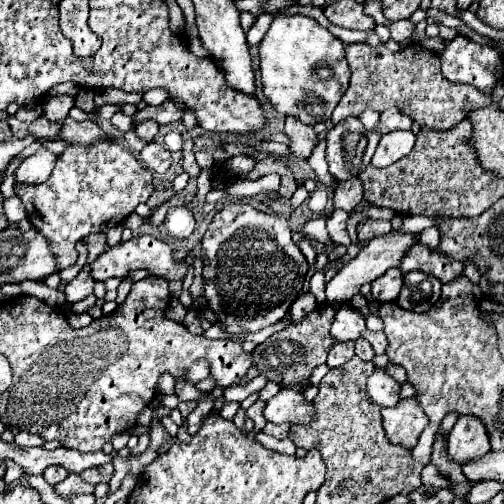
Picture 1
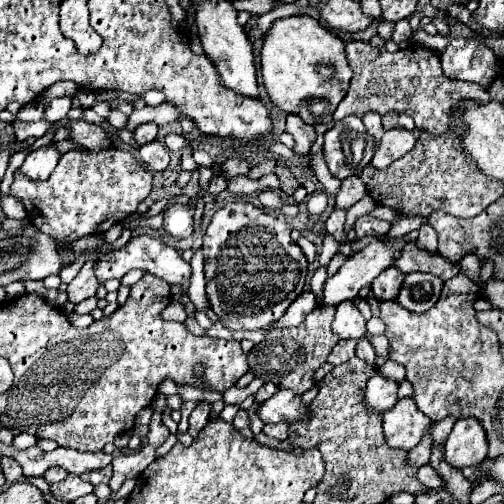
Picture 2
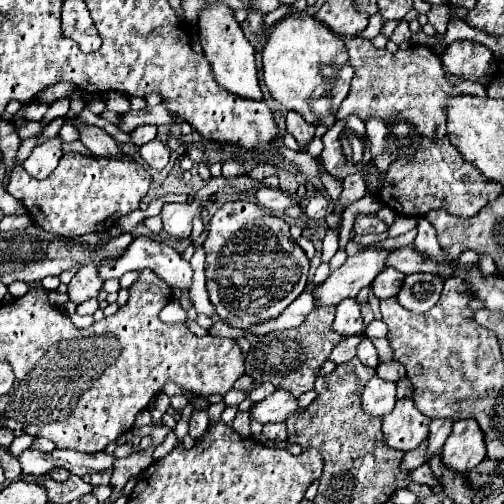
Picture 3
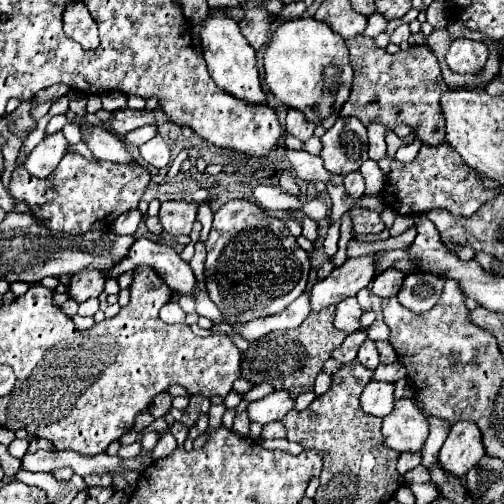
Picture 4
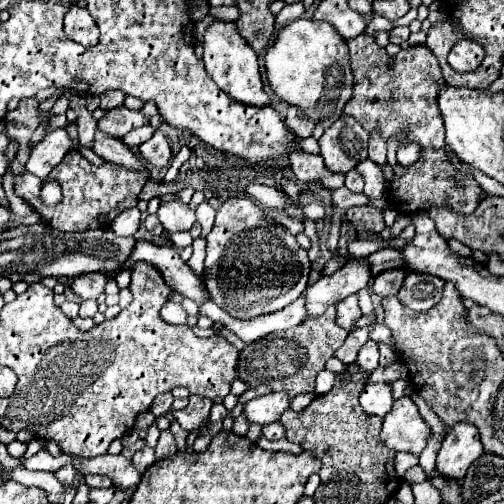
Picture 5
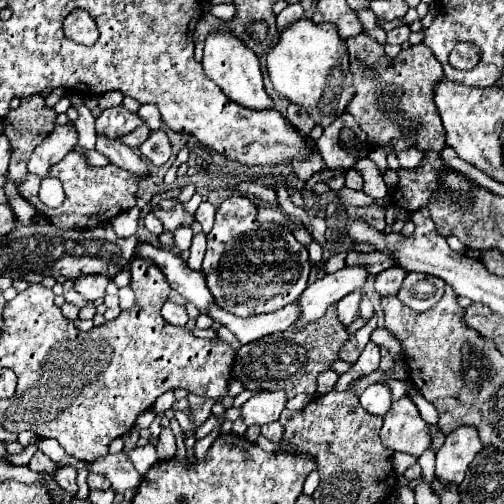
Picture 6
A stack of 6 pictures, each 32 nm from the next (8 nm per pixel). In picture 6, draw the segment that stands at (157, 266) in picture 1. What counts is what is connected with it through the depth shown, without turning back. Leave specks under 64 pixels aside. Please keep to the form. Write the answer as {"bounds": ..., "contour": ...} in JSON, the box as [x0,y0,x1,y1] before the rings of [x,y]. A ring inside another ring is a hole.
{"bounds":[134,242,214,312],"contour":[[[144,242],[144,244],[138,244],[134,258],[144,258],[144,260],[150,260],[152,264],[156,264],[164,272],[170,288],[180,292],[186,300],[194,302],[200,312],[204,312],[206,306],[214,302],[214,298],[206,286],[204,274],[188,268],[188,264],[180,258],[180,254],[176,250],[156,248],[156,246]]]}

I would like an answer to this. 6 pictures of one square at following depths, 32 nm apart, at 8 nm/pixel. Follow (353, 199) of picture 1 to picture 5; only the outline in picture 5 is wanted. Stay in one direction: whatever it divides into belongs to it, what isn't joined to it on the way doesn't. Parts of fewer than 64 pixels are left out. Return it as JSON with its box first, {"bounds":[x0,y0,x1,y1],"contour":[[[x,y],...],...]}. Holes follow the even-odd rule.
{"bounds":[344,170,364,194],"contour":[[[352,170],[352,172],[348,172],[346,174],[346,184],[344,184],[350,192],[354,192],[354,194],[360,194],[362,190],[364,190],[364,180],[362,180],[362,176],[356,172],[356,170]]]}

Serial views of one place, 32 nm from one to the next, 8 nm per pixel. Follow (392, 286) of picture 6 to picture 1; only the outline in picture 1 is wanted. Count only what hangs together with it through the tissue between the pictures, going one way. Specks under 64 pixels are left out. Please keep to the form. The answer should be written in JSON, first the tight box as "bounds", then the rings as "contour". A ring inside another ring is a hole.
{"bounds":[372,268,402,304],"contour":[[[392,268],[384,276],[372,282],[372,300],[382,304],[382,302],[396,302],[396,296],[400,294],[402,288],[402,272],[398,268]]]}

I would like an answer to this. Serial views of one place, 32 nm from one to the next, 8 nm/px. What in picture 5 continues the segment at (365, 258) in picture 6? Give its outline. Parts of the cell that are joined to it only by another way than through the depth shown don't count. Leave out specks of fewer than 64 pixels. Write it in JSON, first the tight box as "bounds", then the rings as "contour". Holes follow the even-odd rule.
{"bounds":[368,248,406,274],"contour":[[[386,248],[386,250],[378,250],[374,252],[372,256],[368,256],[370,264],[372,264],[372,274],[380,274],[384,270],[392,270],[392,268],[400,268],[400,270],[406,270],[406,264],[404,264],[404,256],[400,250],[392,250],[392,248]]]}

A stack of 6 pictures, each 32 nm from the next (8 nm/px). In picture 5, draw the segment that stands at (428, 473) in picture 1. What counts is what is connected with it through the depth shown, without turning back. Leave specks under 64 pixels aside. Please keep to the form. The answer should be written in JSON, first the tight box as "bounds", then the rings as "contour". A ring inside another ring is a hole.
{"bounds":[402,466,428,484],"contour":[[[414,466],[414,468],[406,470],[406,474],[404,474],[402,478],[404,478],[408,484],[414,484],[414,482],[424,482],[424,480],[428,480],[426,472],[424,472],[420,466]]]}

